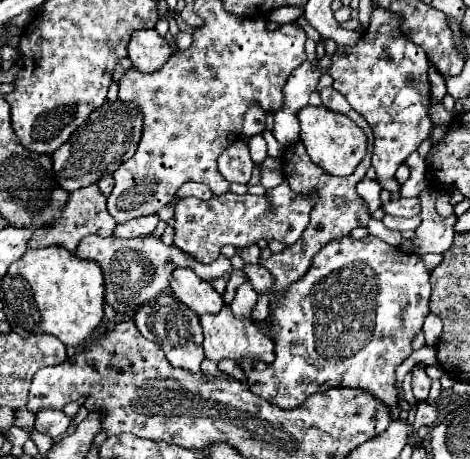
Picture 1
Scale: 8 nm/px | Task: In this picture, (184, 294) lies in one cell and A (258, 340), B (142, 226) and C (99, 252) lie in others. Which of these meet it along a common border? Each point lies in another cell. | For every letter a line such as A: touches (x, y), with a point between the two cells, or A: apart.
A: touches (213, 314)
B: apart
C: touches (191, 270)

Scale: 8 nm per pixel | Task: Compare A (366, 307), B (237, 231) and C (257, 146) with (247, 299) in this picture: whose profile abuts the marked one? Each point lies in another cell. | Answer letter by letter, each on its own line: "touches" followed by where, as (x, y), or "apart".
A: touches (253, 287)
B: apart
C: apart

